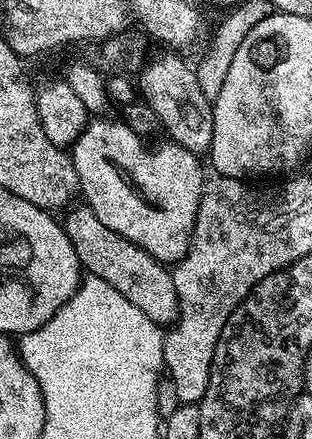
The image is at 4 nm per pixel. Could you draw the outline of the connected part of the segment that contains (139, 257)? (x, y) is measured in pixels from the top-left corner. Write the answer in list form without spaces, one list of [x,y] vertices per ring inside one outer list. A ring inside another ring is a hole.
[[[83,202],[69,207],[63,213],[62,223],[66,238],[70,238],[70,246],[74,246],[74,254],[78,254],[81,269],[87,275],[110,282],[110,286],[114,286],[122,298],[134,302],[134,306],[138,306],[138,310],[142,310],[142,314],[146,314],[146,318],[155,324],[171,326],[176,323],[176,315],[180,312],[178,296],[174,290],[172,273],[165,265],[134,242],[122,238],[122,234],[114,234],[110,226],[98,222],[94,210],[90,210]]]

